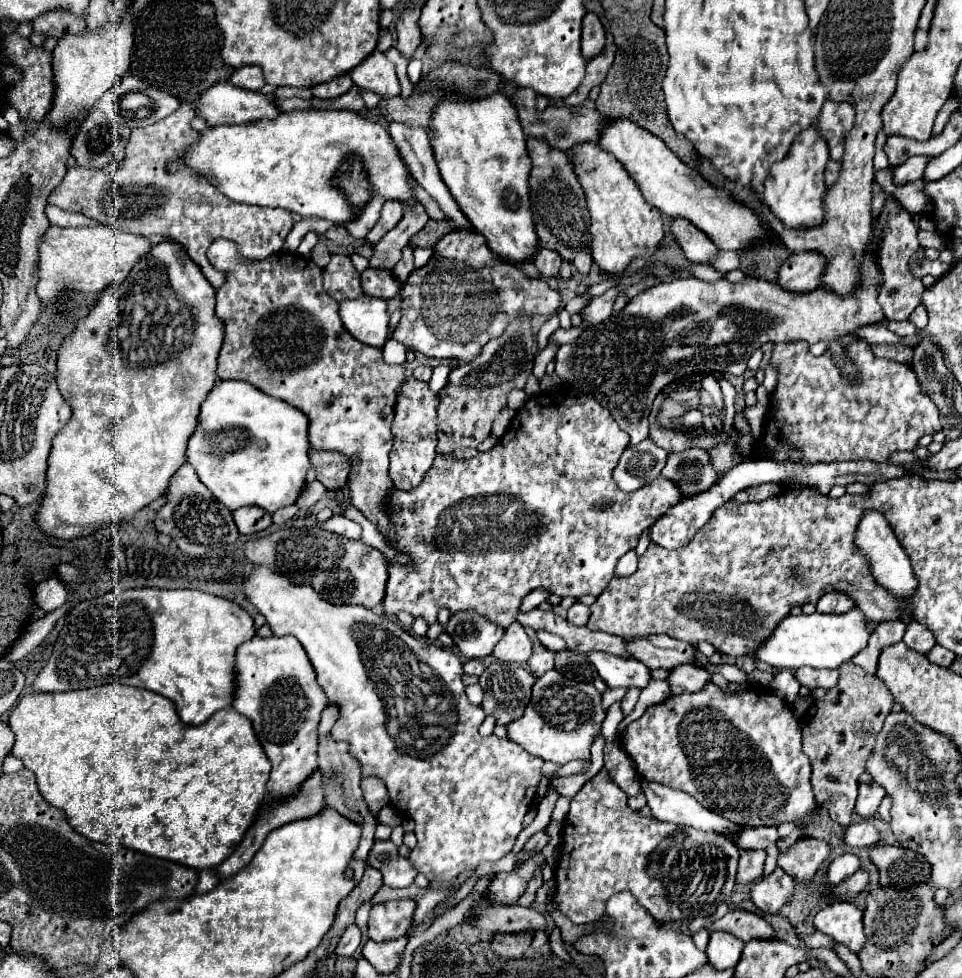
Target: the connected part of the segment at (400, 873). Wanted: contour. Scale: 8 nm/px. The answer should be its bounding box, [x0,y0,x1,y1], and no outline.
[368,840,416,888]

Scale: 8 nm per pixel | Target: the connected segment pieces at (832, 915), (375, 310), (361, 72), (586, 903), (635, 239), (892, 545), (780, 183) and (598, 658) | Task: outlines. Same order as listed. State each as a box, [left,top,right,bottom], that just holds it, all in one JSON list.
[[814,902,866,954],[340,296,390,348],[350,50,400,102],[550,770,740,924],[572,142,664,278],[856,512,916,596],[764,128,828,228],[584,650,650,688]]

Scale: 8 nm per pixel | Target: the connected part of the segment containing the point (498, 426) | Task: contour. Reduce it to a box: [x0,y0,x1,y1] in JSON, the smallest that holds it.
[492,408,514,438]

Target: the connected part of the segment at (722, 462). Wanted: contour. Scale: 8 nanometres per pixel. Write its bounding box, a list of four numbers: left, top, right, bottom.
[708,438,740,474]

